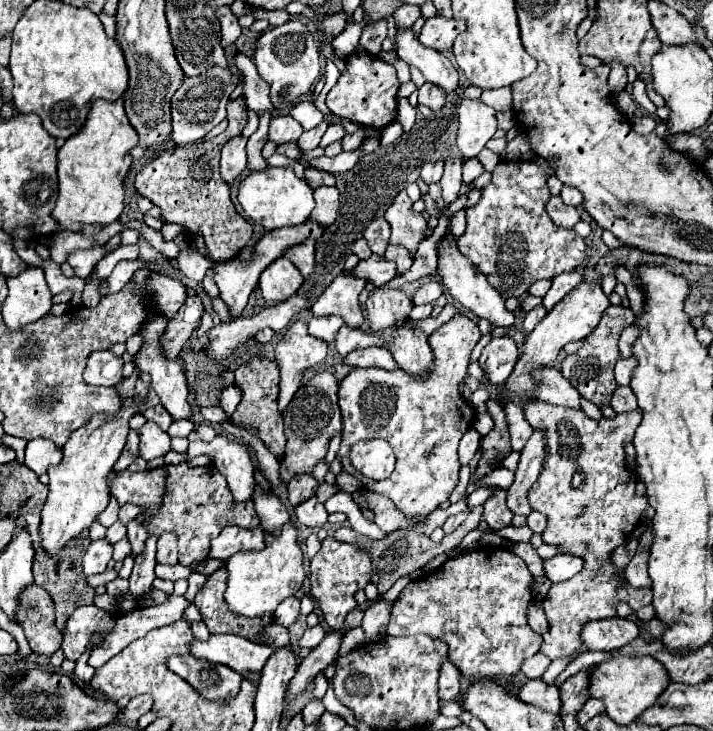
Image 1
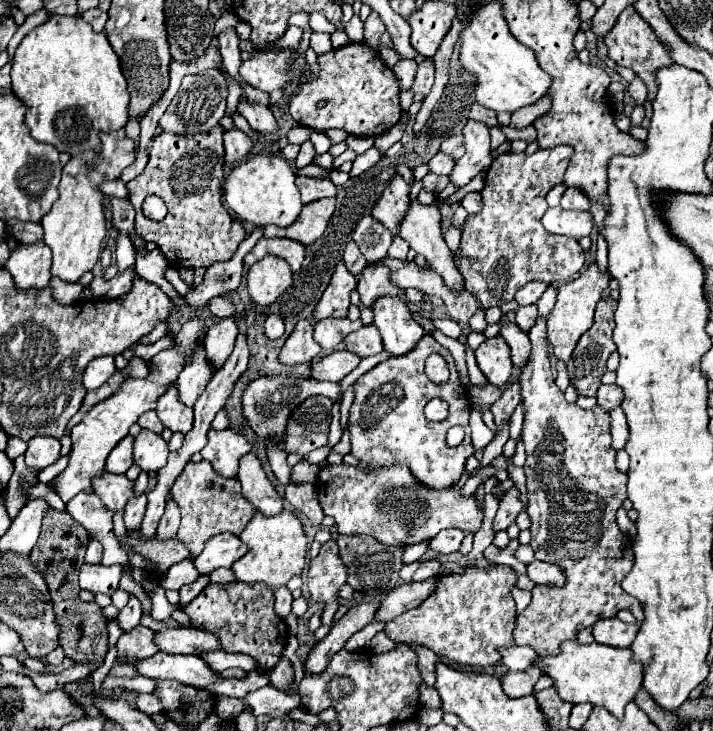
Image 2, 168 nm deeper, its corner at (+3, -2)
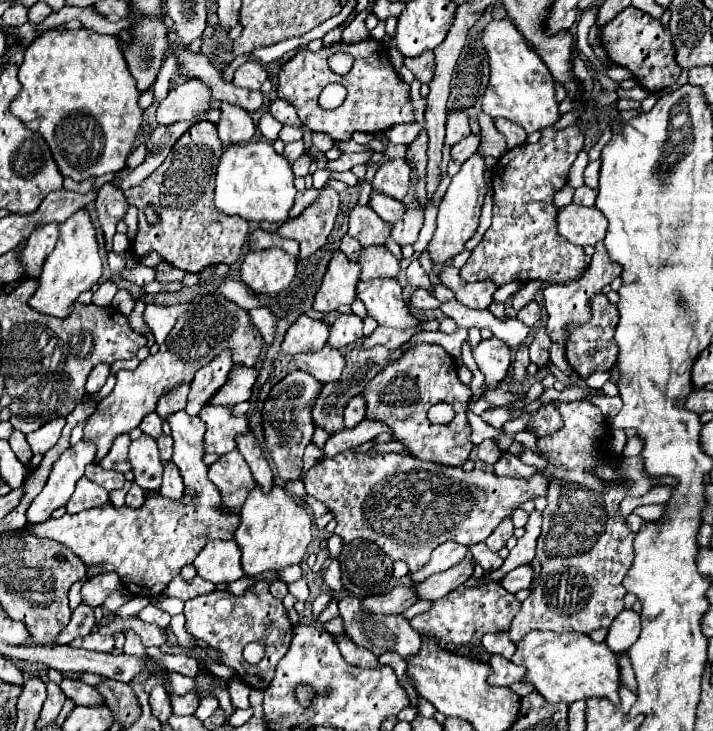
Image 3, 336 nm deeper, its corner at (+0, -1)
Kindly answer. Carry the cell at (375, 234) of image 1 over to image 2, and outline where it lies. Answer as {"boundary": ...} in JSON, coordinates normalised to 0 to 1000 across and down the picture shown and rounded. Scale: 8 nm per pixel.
{"boundary":[[[511,295],[499,306],[494,328],[502,334],[505,345],[513,350],[513,356],[519,361],[525,361],[525,358],[541,353],[541,345],[550,331],[550,320],[539,306],[533,306],[522,295]]]}

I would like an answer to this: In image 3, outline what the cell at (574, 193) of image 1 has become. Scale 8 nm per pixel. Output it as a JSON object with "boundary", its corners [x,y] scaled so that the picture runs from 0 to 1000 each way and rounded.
{"boundary":[[[823,253],[806,259],[806,267],[804,267],[804,278],[806,280],[835,280],[835,269],[837,269],[837,261],[835,259],[826,259]]]}

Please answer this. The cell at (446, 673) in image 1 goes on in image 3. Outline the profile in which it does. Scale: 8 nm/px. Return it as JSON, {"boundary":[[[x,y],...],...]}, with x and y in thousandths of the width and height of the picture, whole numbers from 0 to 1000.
{"boundary":[[[484,814],[478,822],[475,822],[475,841],[481,844],[484,850],[484,866],[506,885],[523,891],[526,896],[534,896],[540,891],[557,891],[562,899],[574,902],[579,896],[585,896],[585,891],[590,891],[590,882],[593,882],[593,874],[585,863],[579,863],[579,858],[574,858],[574,850],[565,847],[562,841],[506,841],[506,830],[504,830],[504,822],[501,817],[492,817],[492,814]]]}

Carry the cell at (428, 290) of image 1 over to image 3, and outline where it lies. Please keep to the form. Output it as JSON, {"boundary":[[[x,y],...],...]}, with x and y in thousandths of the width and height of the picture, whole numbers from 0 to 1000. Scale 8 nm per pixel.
{"boundary":[[[585,393],[576,404],[576,412],[574,412],[576,420],[585,420],[585,423],[613,423],[619,417],[616,409],[610,409],[599,395],[590,395]]]}

